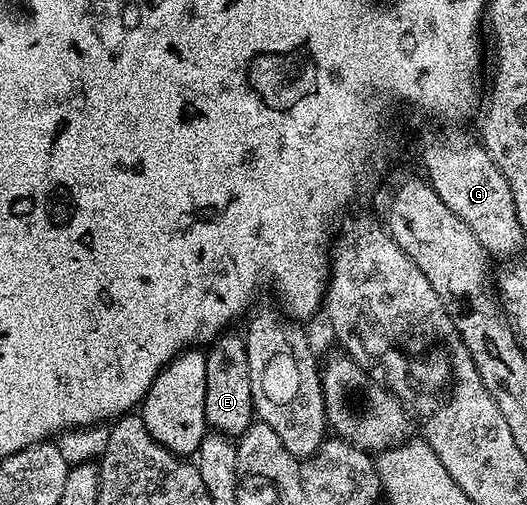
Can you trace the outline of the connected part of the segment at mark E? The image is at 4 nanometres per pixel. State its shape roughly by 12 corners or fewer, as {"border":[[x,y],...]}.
{"border":[[247,342],[206,353],[208,429],[238,438],[256,419]]}

